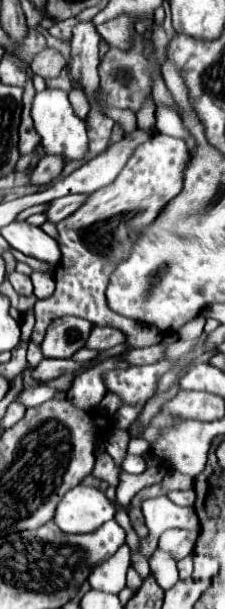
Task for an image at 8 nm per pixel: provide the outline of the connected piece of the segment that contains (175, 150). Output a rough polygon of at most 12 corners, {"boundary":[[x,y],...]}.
{"boundary":[[153,134],[109,186],[55,224],[57,288],[31,336],[79,316],[129,348],[161,340],[111,312],[105,288],[181,190],[187,146]]}

